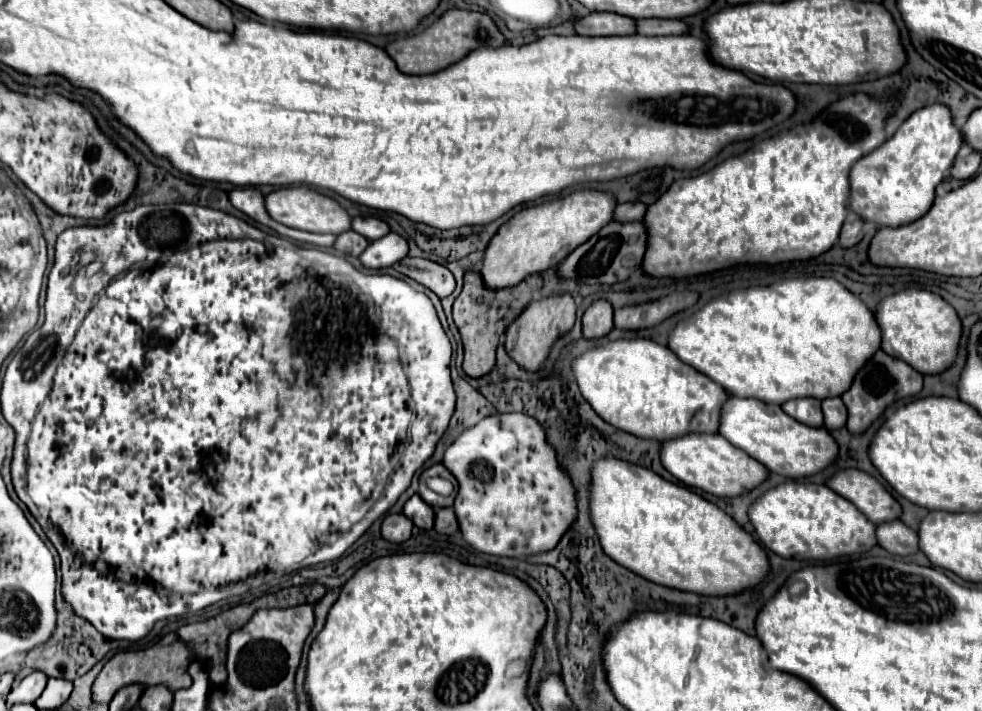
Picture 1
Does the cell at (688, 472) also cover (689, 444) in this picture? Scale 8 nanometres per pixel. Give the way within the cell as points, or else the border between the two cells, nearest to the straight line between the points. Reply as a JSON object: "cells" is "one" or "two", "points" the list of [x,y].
{"cells":"one","points":[[674,457]]}

